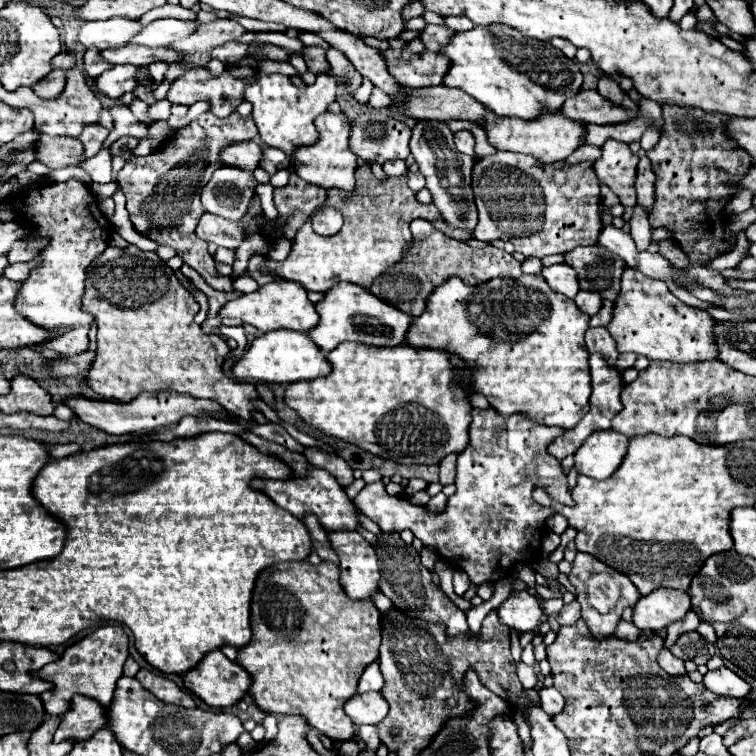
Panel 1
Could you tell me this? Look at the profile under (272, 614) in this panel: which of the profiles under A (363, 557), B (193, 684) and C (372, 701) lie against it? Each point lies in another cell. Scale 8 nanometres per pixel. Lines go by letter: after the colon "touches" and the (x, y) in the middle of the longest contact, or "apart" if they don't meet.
A: touches (345, 591)
B: touches (247, 673)
C: touches (346, 713)

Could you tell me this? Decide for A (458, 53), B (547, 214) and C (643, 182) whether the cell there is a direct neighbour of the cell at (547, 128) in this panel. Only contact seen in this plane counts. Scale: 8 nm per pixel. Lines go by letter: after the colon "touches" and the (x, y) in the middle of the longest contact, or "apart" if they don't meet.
A: touches (519, 118)
B: touches (532, 156)
C: apart

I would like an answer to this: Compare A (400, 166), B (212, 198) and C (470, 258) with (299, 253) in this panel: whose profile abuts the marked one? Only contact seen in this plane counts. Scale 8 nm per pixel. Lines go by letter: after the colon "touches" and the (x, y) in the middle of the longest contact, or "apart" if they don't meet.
A: touches (397, 176)
B: apart
C: touches (411, 243)

